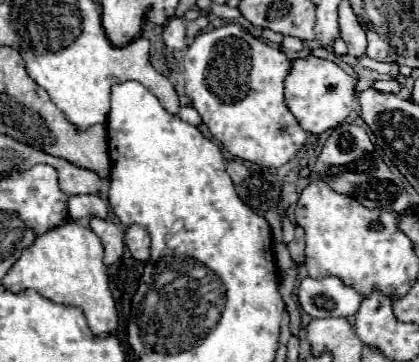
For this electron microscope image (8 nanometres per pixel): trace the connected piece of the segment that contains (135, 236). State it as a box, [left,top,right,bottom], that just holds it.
[126,224,150,262]

